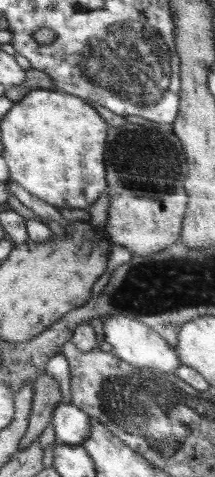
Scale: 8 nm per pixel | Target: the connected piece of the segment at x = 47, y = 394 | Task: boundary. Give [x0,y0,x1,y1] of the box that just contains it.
[20,374,61,450]

